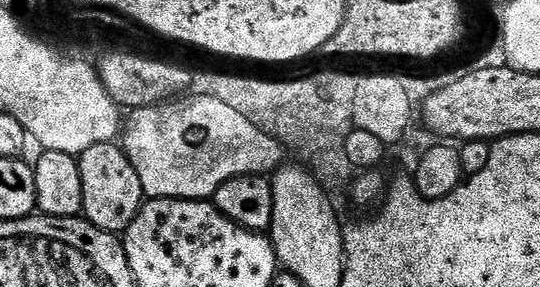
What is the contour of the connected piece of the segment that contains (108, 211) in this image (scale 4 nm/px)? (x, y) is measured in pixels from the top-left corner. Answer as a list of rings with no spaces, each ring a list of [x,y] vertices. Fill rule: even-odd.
[[[116,142],[96,143],[79,156],[77,164],[83,181],[81,209],[84,218],[94,223],[101,231],[124,233],[131,221],[135,221],[141,204],[147,199],[139,181],[139,173],[135,173],[135,165],[131,165],[125,155],[124,146]]]

